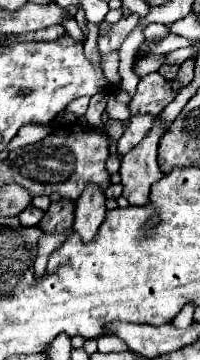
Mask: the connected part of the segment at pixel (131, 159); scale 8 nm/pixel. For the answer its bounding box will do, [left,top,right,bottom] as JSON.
[121,115,167,205]

